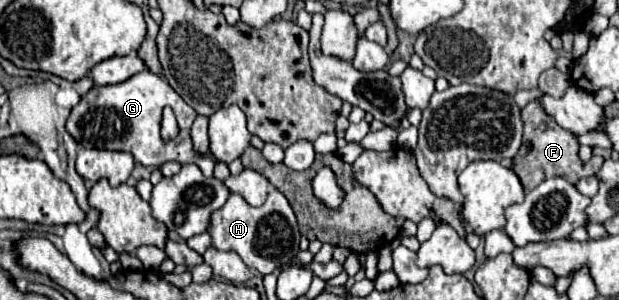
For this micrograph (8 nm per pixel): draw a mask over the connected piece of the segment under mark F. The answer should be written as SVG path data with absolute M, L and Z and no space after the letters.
M537 100L529 102L527 108L523 108L523 112L521 112L521 118L523 118L523 124L525 124L523 138L531 144L531 152L525 152L525 148L519 150L519 154L515 156L513 172L519 176L525 190L537 186L537 174L541 174L541 176L561 176L571 184L577 184L585 176L597 174L597 170L603 164L603 158L593 158L589 162L581 162L579 156L577 156L577 150L579 150L577 136L571 134L569 130L557 126L557 122L553 122L553 118L549 118L549 114L545 114L545 110L541 110L541 102L537 102Z

